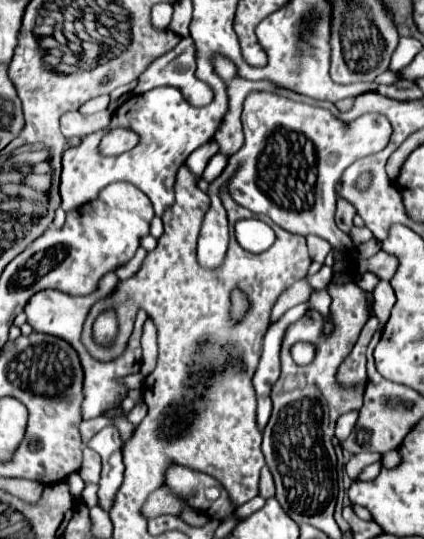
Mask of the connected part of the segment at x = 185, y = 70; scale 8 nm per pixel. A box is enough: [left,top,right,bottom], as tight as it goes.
[132,37,210,105]

